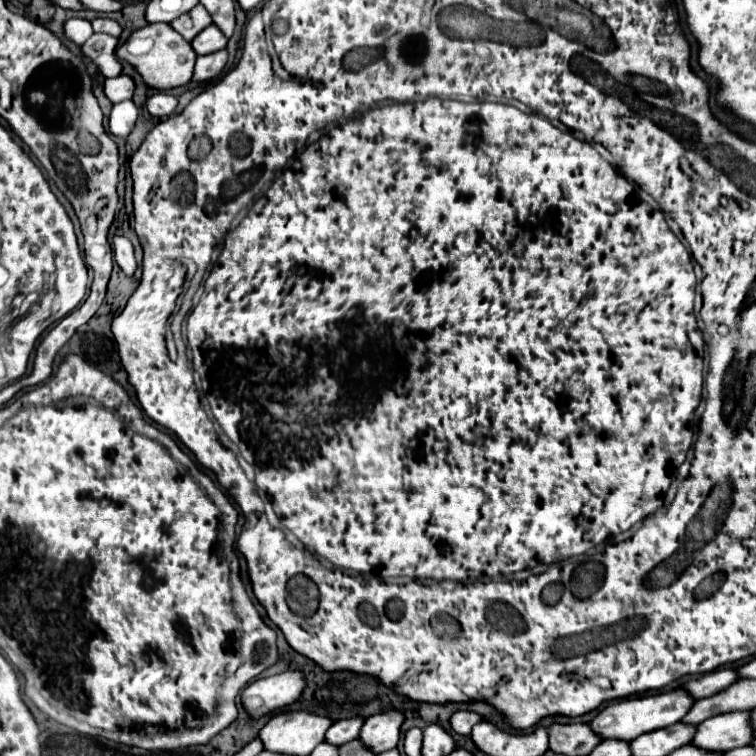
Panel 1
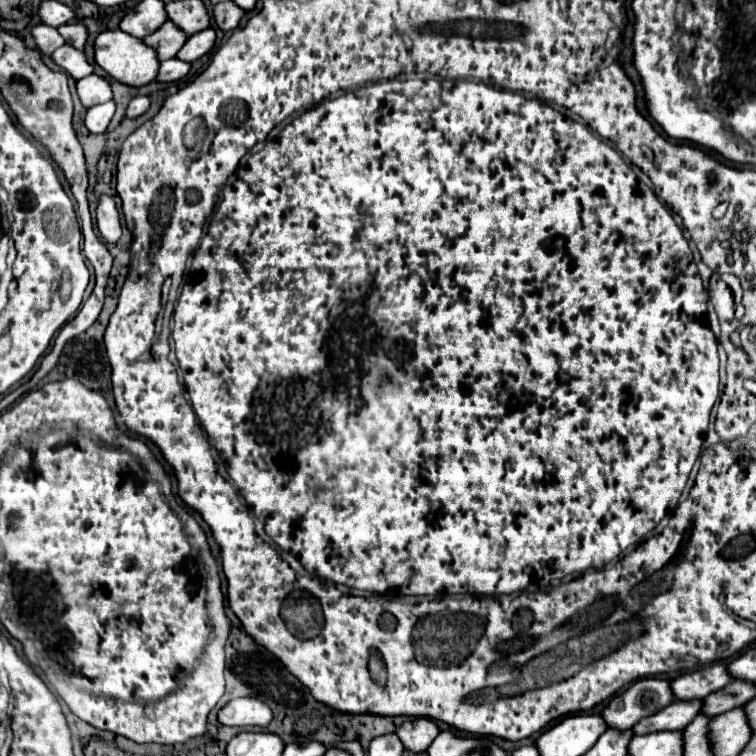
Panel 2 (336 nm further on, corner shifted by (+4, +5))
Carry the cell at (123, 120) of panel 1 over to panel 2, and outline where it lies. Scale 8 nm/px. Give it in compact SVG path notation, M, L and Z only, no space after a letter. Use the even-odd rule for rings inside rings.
M110 100L110 102L104 102L104 104L92 106L88 110L88 114L86 114L84 124L86 124L86 128L90 132L104 134L106 128L108 128L108 124L110 124L110 120L112 120L112 116L114 116L114 102Z

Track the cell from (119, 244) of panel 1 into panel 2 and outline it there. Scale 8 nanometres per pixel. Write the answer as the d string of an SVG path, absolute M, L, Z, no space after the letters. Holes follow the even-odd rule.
M110 196L100 198L96 222L98 222L98 230L100 230L100 236L104 238L104 242L116 244L120 240L120 236L122 236L120 216L118 216L116 204L114 204L114 200Z

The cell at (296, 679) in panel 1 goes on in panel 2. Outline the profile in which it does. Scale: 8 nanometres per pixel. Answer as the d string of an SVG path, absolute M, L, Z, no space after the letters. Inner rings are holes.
M234 698L220 712L218 720L224 726L266 726L266 724L238 724L242 720L272 720L272 712L266 702L258 698Z

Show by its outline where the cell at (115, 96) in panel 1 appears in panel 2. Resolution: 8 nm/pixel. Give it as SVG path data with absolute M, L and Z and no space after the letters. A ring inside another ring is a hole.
M90 74L90 76L82 78L82 80L78 80L76 88L78 88L80 102L82 102L86 108L112 100L112 88L110 88L108 80L102 78L102 76Z

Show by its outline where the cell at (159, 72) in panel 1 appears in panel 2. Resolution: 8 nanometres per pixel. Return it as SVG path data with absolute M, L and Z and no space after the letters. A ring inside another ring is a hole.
M120 28L118 30L106 30L106 32L102 32L96 38L94 50L96 50L96 64L102 66L112 78L116 78L122 84L140 88L140 86L146 86L146 84L154 82L156 76L158 76L160 60L156 56L156 52L150 46L142 44L140 38L130 36L128 32L122 32Z

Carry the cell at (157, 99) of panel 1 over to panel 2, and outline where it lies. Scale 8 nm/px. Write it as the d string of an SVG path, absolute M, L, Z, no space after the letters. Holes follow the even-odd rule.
M136 96L136 98L132 98L132 102L128 104L126 116L128 116L128 118L138 118L138 116L142 116L148 108L150 108L150 98L148 98L148 96Z

